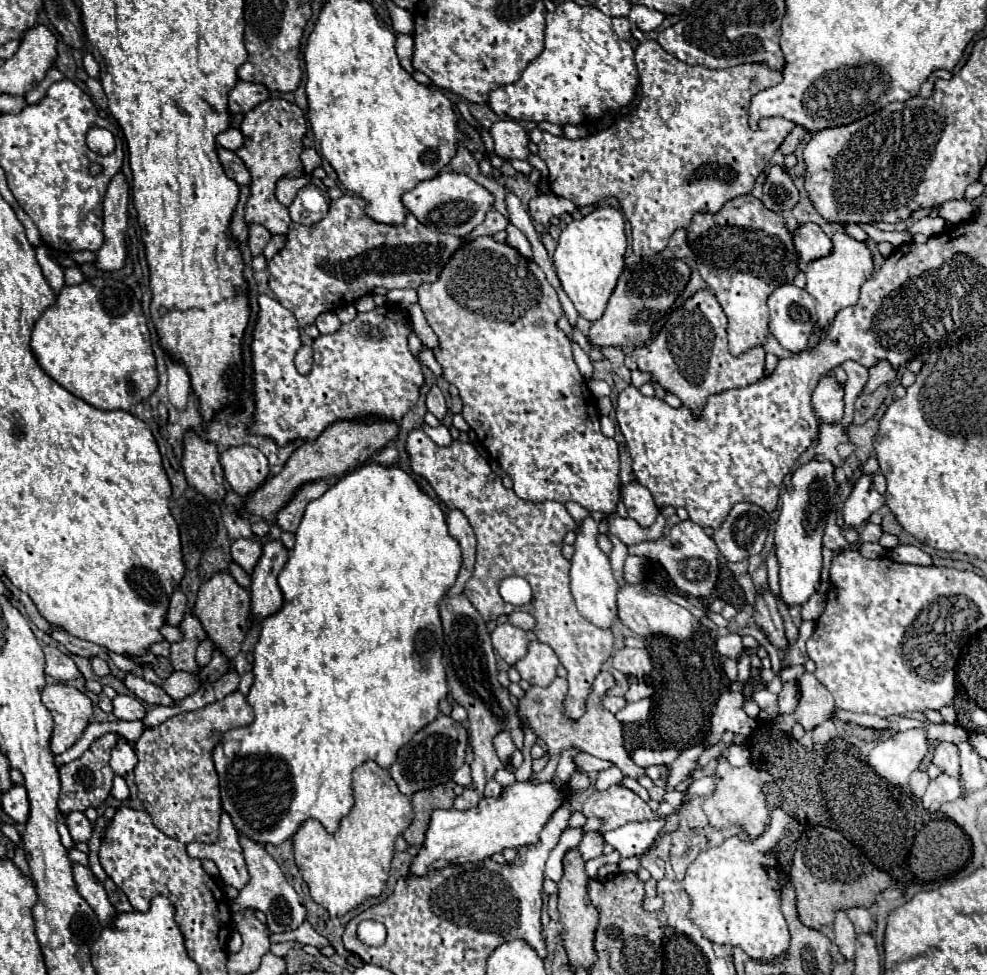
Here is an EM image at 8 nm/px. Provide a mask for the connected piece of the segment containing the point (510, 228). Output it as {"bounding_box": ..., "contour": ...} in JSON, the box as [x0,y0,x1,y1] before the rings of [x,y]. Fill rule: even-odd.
{"bounding_box":[507,225,531,259],"contour":[[[507,225],[507,243],[511,245],[511,247],[515,247],[523,257],[527,257],[527,259],[531,259],[531,245],[529,245],[529,241],[527,241],[527,237],[515,227],[515,225]]]}

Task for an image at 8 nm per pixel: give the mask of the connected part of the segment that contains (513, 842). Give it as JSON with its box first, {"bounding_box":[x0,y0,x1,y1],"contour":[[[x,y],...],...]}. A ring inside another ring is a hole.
{"bounding_box":[409,783,565,877],"contour":[[[515,783],[501,791],[499,797],[483,797],[475,809],[435,809],[425,835],[425,841],[411,861],[409,875],[423,877],[433,869],[443,869],[449,865],[477,863],[493,853],[501,853],[507,847],[523,847],[539,841],[543,825],[549,821],[551,813],[565,801],[565,795],[553,783]]]}

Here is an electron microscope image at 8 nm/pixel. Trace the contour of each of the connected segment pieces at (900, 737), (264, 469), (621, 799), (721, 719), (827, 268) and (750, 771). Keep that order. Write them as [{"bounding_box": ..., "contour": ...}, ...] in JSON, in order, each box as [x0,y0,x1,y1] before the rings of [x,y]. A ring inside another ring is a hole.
[{"bounding_box":[867,729,927,787],"contour":[[[909,729],[881,741],[867,757],[867,763],[883,779],[897,787],[907,787],[911,773],[927,753],[927,731]]]},{"bounding_box":[221,445,269,497],"contour":[[[251,445],[231,447],[221,453],[221,465],[229,487],[241,497],[247,497],[249,493],[259,489],[269,477],[267,457]]]},{"bounding_box":[583,785,655,833],"contour":[[[613,785],[607,791],[593,791],[593,795],[583,805],[583,813],[587,817],[603,819],[603,827],[599,829],[601,833],[621,827],[629,821],[643,821],[655,817],[651,807],[641,797],[621,785]]]},{"bounding_box":[705,689,755,745],"contour":[[[731,689],[721,693],[717,711],[711,719],[711,729],[705,737],[705,743],[709,743],[709,745],[717,743],[721,739],[723,731],[737,731],[737,735],[743,735],[743,737],[747,737],[753,731],[755,721],[745,711],[741,711],[743,701],[745,701],[745,697]]]},{"bounding_box":[805,233,873,329],"contour":[[[835,233],[831,237],[833,249],[829,255],[811,261],[805,267],[807,275],[807,293],[817,303],[817,327],[825,329],[839,309],[847,305],[855,305],[859,299],[859,287],[873,275],[873,253],[865,241],[857,241],[845,233]]]},{"bounding_box":[703,757,769,837],"contour":[[[725,757],[717,759],[715,767],[715,791],[703,803],[703,811],[713,829],[727,829],[731,825],[739,825],[749,837],[759,837],[769,823],[769,803],[763,793],[763,785],[759,781],[759,771],[753,765],[733,767]]]}]

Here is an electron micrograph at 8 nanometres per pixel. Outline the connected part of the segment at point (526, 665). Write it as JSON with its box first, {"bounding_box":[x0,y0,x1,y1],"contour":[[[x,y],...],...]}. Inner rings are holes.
{"bounding_box":[515,641,559,687],"contour":[[[533,641],[529,643],[527,655],[515,663],[515,669],[519,671],[521,679],[525,679],[529,685],[547,687],[557,677],[557,665],[559,659],[553,653],[553,649],[545,643]]]}

